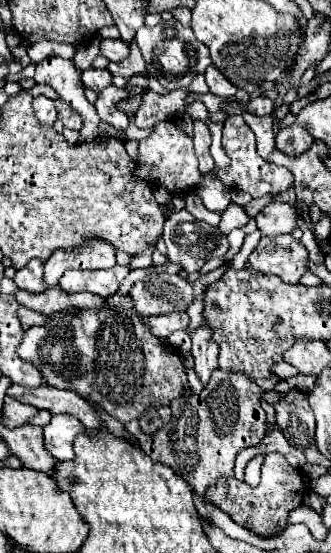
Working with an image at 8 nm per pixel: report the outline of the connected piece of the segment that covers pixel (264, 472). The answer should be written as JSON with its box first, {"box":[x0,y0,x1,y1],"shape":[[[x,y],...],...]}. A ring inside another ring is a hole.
{"box":[209,452,305,534],"shape":[[[273,452],[265,456],[265,462],[261,466],[261,482],[257,488],[251,488],[249,484],[233,478],[225,480],[225,484],[217,484],[213,492],[209,492],[209,500],[217,508],[221,508],[225,514],[229,514],[239,526],[261,534],[261,532],[275,532],[287,524],[287,516],[293,508],[301,506],[303,494],[305,494],[305,480],[297,468],[293,468],[283,454]]]}

